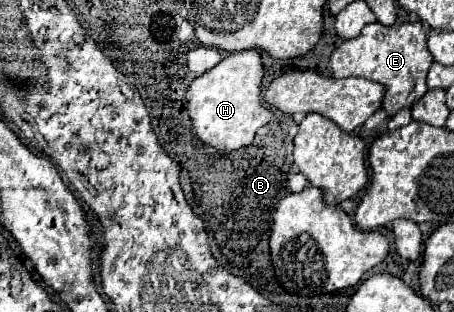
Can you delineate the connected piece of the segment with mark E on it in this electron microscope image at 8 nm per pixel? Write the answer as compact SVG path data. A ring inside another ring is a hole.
M420 20L406 22L396 26L384 26L380 22L372 22L364 26L360 36L352 40L344 40L334 54L330 56L330 70L334 78L362 76L374 82L384 84L386 96L382 108L394 116L402 108L412 108L426 92L426 74L432 64L432 54L426 44L426 28Z

